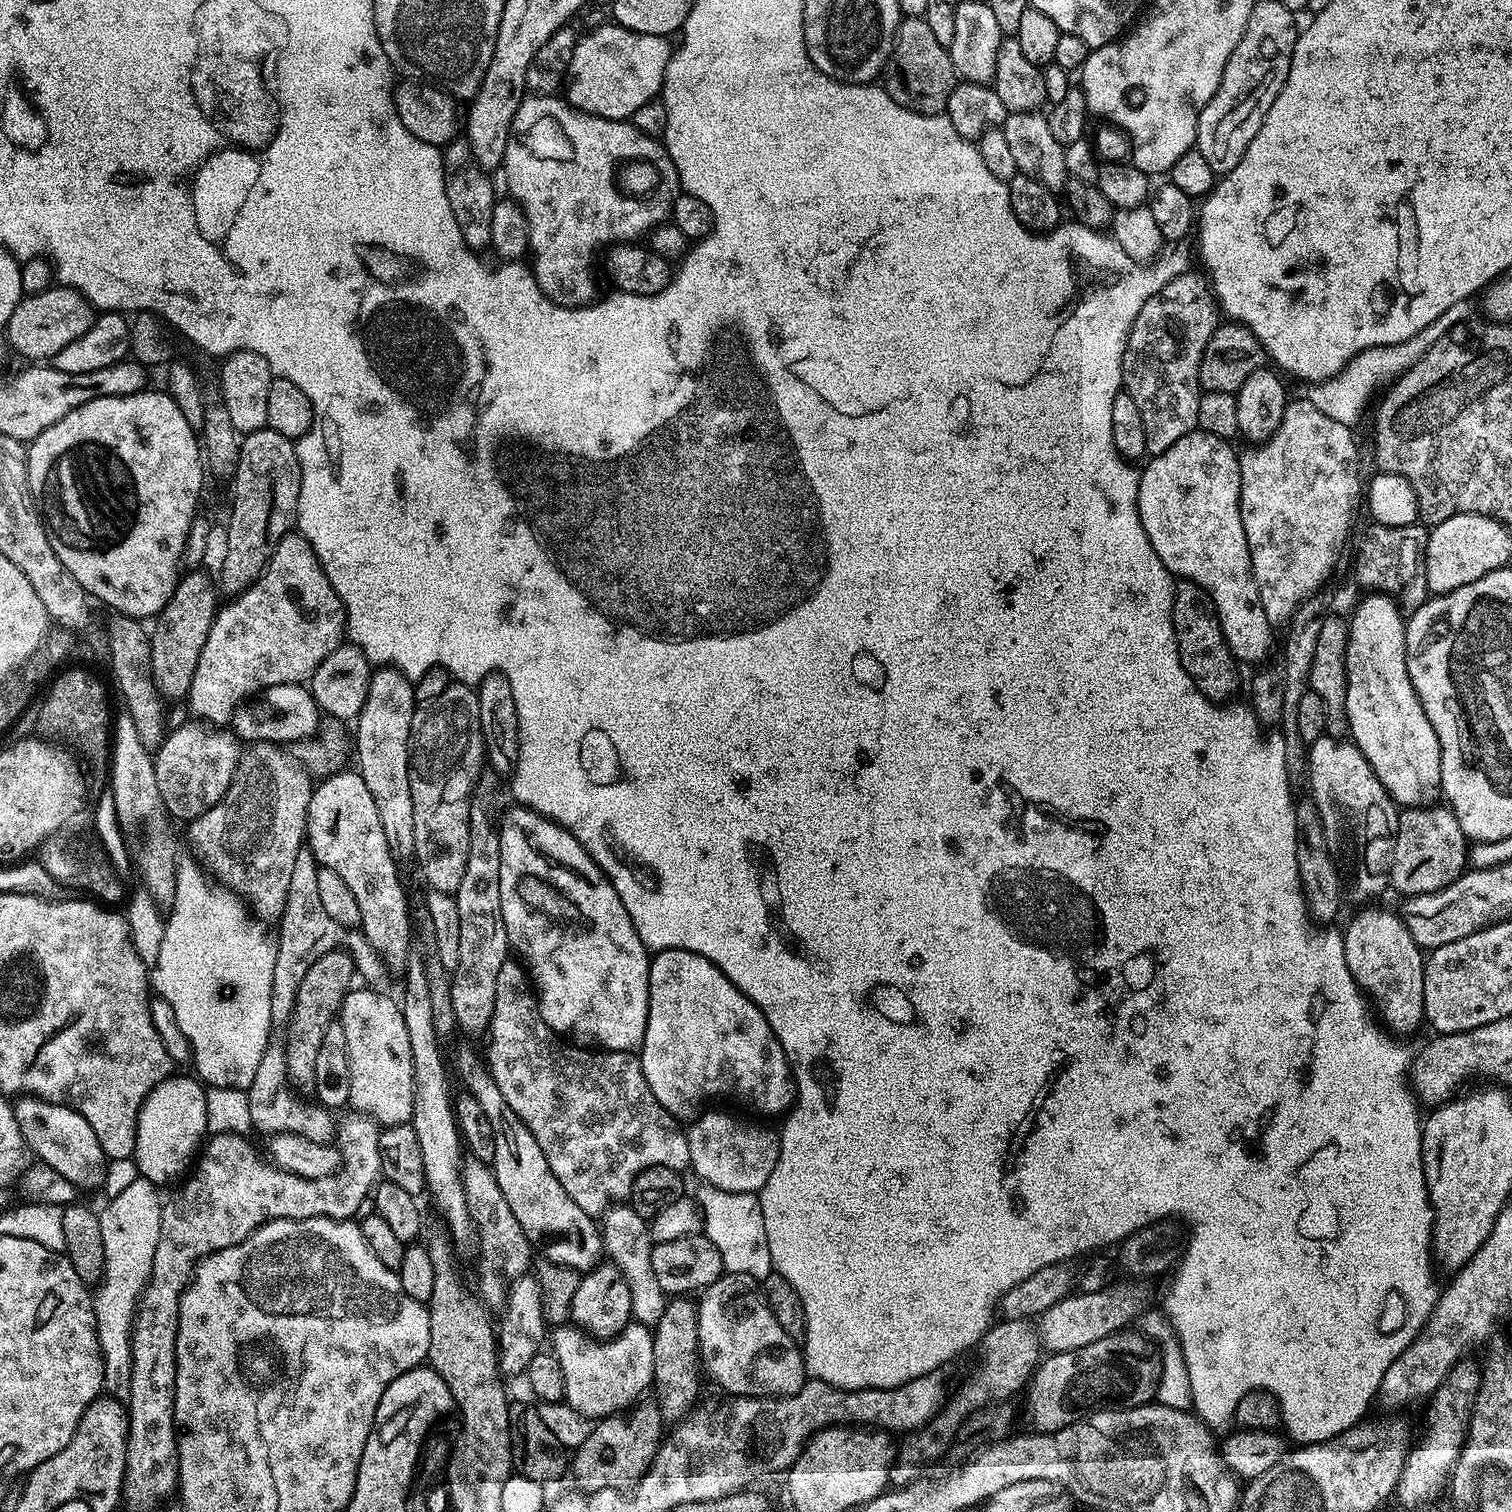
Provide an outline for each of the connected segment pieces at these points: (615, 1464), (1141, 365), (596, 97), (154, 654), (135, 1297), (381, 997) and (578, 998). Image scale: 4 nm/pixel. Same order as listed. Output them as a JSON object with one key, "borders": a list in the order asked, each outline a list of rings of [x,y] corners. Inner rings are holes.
{"borders":[[[[637,1402],[623,1412],[597,1419],[593,1423],[590,1438],[586,1438],[582,1446],[574,1449],[570,1460],[571,1475],[576,1475],[576,1480],[580,1483],[577,1485],[581,1489],[628,1486],[647,1472],[661,1446],[666,1432],[666,1421],[659,1404],[644,1403]]],[[[1184,272],[1173,275],[1172,279],[1164,283],[1162,287],[1156,289],[1153,296],[1149,296],[1146,306],[1140,307],[1138,310],[1138,318],[1134,318],[1132,329],[1128,335],[1126,342],[1126,350],[1122,358],[1122,388],[1130,394],[1130,398],[1134,398],[1134,403],[1138,405],[1138,410],[1142,413],[1142,426],[1146,426],[1146,453],[1149,457],[1162,454],[1166,450],[1170,450],[1170,446],[1174,446],[1174,442],[1178,442],[1178,438],[1182,438],[1186,434],[1197,431],[1196,423],[1198,422],[1198,402],[1202,395],[1200,386],[1200,363],[1202,362],[1202,354],[1206,350],[1206,342],[1210,342],[1210,338],[1218,327],[1218,306],[1214,301],[1210,285],[1203,275],[1195,276],[1192,272]]],[[[604,22],[596,31],[589,32],[586,38],[581,39],[574,50],[570,79],[566,84],[566,99],[579,112],[590,116],[606,120],[628,120],[640,106],[645,106],[661,95],[669,55],[670,45],[667,39],[654,34],[627,32],[618,23]]],[[[204,570],[185,571],[176,583],[170,602],[155,617],[156,629],[153,627],[150,632],[152,683],[165,701],[183,701],[188,695],[194,670],[198,670],[198,657],[202,646],[206,646],[206,638],[210,638],[210,626],[218,611],[216,596],[218,588],[213,577],[211,580]]],[[[141,1176],[134,1178],[101,1209],[101,1220],[105,1226],[104,1274],[93,1299],[99,1348],[103,1354],[105,1393],[121,1402],[126,1402],[130,1396],[133,1378],[132,1329],[140,1299],[152,1277],[164,1205],[157,1185]]],[[[356,986],[344,995],[344,1005],[338,1013],[338,1023],[346,1030],[350,1054],[348,1104],[381,1126],[409,1123],[414,1106],[410,1037],[406,1034],[400,1004],[392,998],[367,986]]],[[[512,806],[501,815],[498,827],[500,830],[498,890],[501,891],[502,920],[505,923],[509,945],[530,973],[540,1016],[546,1022],[546,1026],[550,1026],[553,1032],[561,1037],[571,1038],[580,1046],[591,1046],[593,1049],[606,1052],[635,1053],[644,1045],[646,1022],[648,1021],[648,965],[650,963],[650,952],[649,949],[645,948],[642,938],[638,938],[638,930],[634,930],[634,922],[630,922],[630,914],[626,914],[626,906],[622,906],[622,898],[618,898],[618,890],[614,890],[608,875],[596,865],[594,858],[590,858],[590,854],[578,842],[578,838],[571,836],[555,820],[550,820],[547,816],[541,816],[540,813],[525,806]]]]}

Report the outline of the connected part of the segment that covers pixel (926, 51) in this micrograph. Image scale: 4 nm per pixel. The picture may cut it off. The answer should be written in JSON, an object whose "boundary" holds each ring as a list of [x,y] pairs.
{"boundary":[[[905,16],[896,27],[896,41],[884,65],[883,87],[888,89],[890,98],[903,108],[909,108],[923,116],[938,116],[947,109],[950,94],[958,77],[948,50],[934,38],[930,26],[919,16]]]}

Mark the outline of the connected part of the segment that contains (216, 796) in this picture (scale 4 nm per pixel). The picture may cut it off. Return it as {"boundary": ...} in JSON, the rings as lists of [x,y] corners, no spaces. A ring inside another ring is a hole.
{"boundary":[[[184,724],[173,732],[171,729],[155,749],[152,762],[154,778],[158,778],[158,794],[163,811],[185,822],[197,820],[223,798],[232,785],[241,753],[241,749],[236,748],[237,741],[231,735],[228,737],[220,730],[203,732],[199,728],[201,725],[196,724]]]}

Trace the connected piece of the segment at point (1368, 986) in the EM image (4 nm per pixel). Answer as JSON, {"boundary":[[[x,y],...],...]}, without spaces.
{"boundary":[[[1364,908],[1343,929],[1346,966],[1361,989],[1377,996],[1384,1010],[1383,1019],[1393,1029],[1414,1028],[1424,1015],[1425,953],[1414,942],[1407,923],[1392,912]]]}

